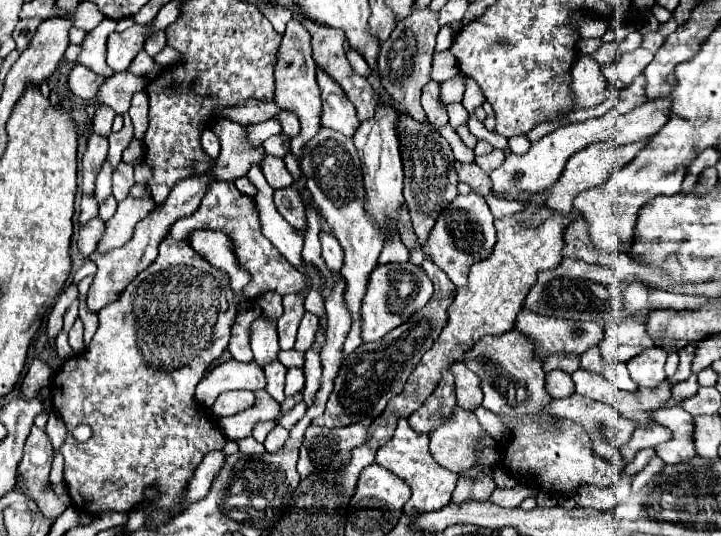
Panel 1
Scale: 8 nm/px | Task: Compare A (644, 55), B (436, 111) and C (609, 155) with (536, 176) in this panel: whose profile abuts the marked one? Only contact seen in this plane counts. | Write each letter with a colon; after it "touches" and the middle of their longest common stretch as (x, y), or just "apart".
A: touches (634, 80)
B: apart
C: touches (563, 167)

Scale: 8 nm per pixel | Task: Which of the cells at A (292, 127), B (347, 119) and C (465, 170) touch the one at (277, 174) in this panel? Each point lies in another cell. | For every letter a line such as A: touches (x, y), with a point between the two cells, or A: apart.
A: apart
B: apart
C: apart

